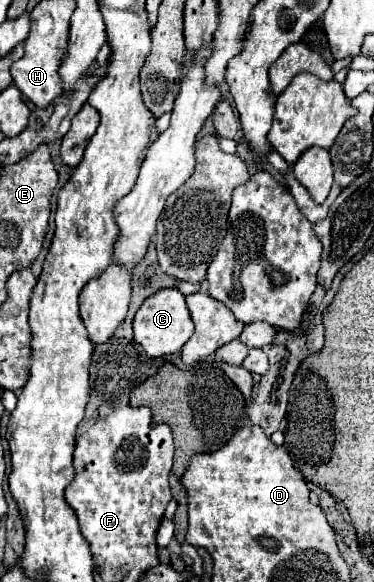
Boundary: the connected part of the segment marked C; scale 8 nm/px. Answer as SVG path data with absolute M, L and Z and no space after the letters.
M162 289L150 295L134 317L134 341L146 351L148 357L164 357L178 353L184 343L190 339L194 331L194 323L190 319L190 311L186 307L184 295L178 289Z

